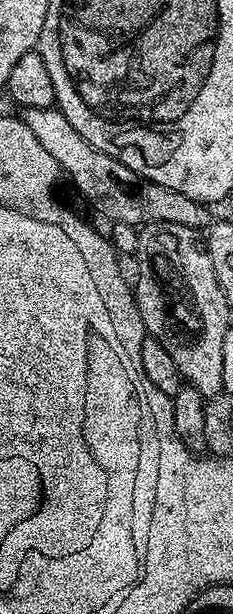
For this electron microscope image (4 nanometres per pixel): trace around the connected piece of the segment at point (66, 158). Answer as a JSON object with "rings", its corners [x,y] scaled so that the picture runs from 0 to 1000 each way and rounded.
{"rings":[[[103,176],[99,192],[116,210],[150,217],[155,226],[236,256],[266,280],[348,309],[348,318],[433,350],[468,355],[472,365],[541,363],[601,371],[631,363],[764,363],[790,370],[863,373],[901,362],[901,339],[876,331],[837,327],[751,308],[717,308],[717,301],[657,298],[639,292],[609,292],[545,269],[494,262],[459,249],[408,243],[391,230],[339,223],[322,217],[322,204],[270,191],[270,184],[240,178]]]}

